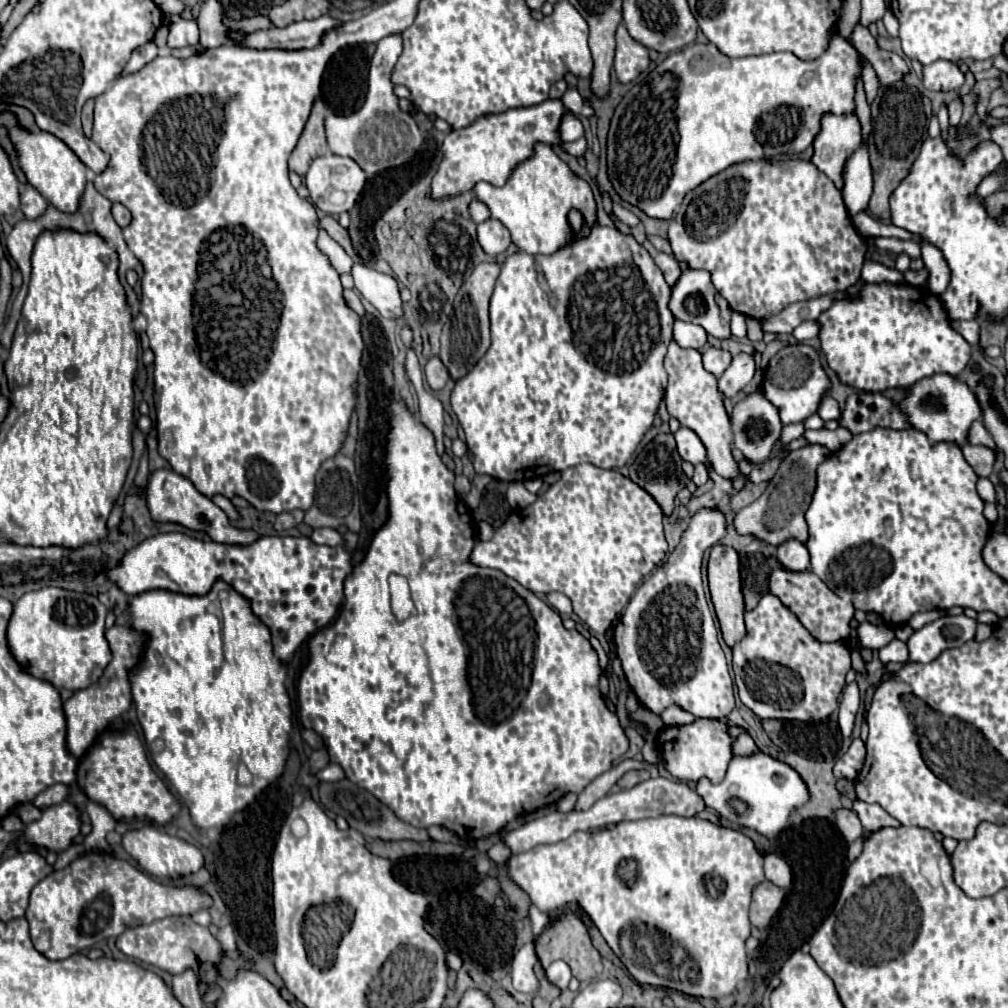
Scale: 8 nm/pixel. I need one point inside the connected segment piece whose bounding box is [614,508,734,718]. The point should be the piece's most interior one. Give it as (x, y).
(666, 639)

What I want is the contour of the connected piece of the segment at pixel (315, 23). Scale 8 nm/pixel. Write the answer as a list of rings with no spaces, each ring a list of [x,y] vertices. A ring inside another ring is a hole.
[[[322,16],[316,20],[300,20],[292,22],[284,28],[278,28],[273,24],[266,30],[246,32],[242,36],[242,46],[248,48],[286,48],[286,50],[298,50],[298,48],[310,48],[316,46],[322,38],[322,34],[330,28],[334,28],[338,22],[330,16]]]

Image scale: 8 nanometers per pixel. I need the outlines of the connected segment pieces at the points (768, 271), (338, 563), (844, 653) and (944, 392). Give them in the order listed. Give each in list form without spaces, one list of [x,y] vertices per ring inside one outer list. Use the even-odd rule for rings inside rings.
[[[762,158],[762,160],[750,160],[750,162],[732,164],[730,168],[726,168],[720,174],[708,178],[698,188],[694,188],[692,192],[686,194],[686,198],[680,204],[678,212],[670,220],[670,234],[668,236],[670,236],[670,244],[672,244],[672,256],[678,262],[686,262],[688,268],[694,268],[694,270],[708,270],[710,276],[712,276],[714,288],[730,304],[730,308],[734,312],[740,312],[740,314],[756,318],[756,320],[772,318],[772,316],[776,316],[778,312],[782,312],[786,306],[794,304],[794,302],[820,298],[820,296],[834,294],[834,292],[840,292],[840,290],[846,290],[846,288],[854,286],[860,280],[860,270],[862,270],[862,264],[864,264],[866,252],[868,252],[868,242],[866,242],[866,238],[862,238],[856,232],[856,228],[854,228],[854,224],[852,224],[852,220],[850,220],[848,212],[846,212],[846,206],[842,202],[842,194],[836,188],[836,184],[826,174],[822,174],[812,162],[806,162],[806,160],[770,162],[770,160]]]
[[[170,532],[146,538],[126,550],[124,558],[106,572],[106,578],[128,596],[156,588],[180,594],[206,594],[222,578],[252,602],[254,614],[272,632],[276,656],[288,662],[306,638],[336,618],[344,578],[350,570],[350,552],[342,546],[314,546],[304,536],[264,536],[250,546],[232,546]]]
[[[764,594],[758,606],[744,616],[746,636],[732,648],[734,682],[738,696],[760,720],[814,722],[838,708],[844,678],[852,668],[850,648],[844,640],[820,642],[782,602]]]
[[[936,374],[934,378],[924,378],[922,382],[918,382],[918,386],[908,392],[908,398],[904,398],[900,406],[902,410],[906,410],[906,414],[910,414],[910,426],[924,432],[932,442],[946,440],[958,446],[966,444],[970,424],[982,416],[974,392],[964,382],[948,374]]]

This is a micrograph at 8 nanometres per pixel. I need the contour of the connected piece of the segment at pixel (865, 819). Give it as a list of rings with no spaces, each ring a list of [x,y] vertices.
[[[854,800],[854,812],[858,814],[864,830],[874,832],[882,826],[900,826],[898,820],[894,820],[882,806],[878,804],[868,804],[862,800]]]

